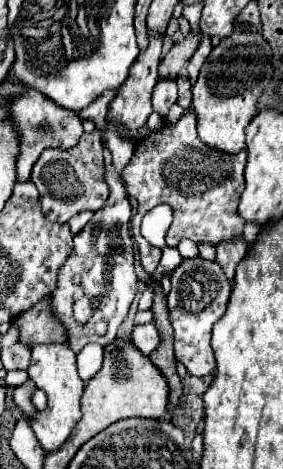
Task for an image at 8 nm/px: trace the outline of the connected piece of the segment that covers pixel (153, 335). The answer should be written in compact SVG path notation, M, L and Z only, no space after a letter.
M146 323L146 325L136 325L134 333L132 333L132 343L144 353L150 355L152 349L156 349L156 345L160 345L160 333L156 329L156 325Z

